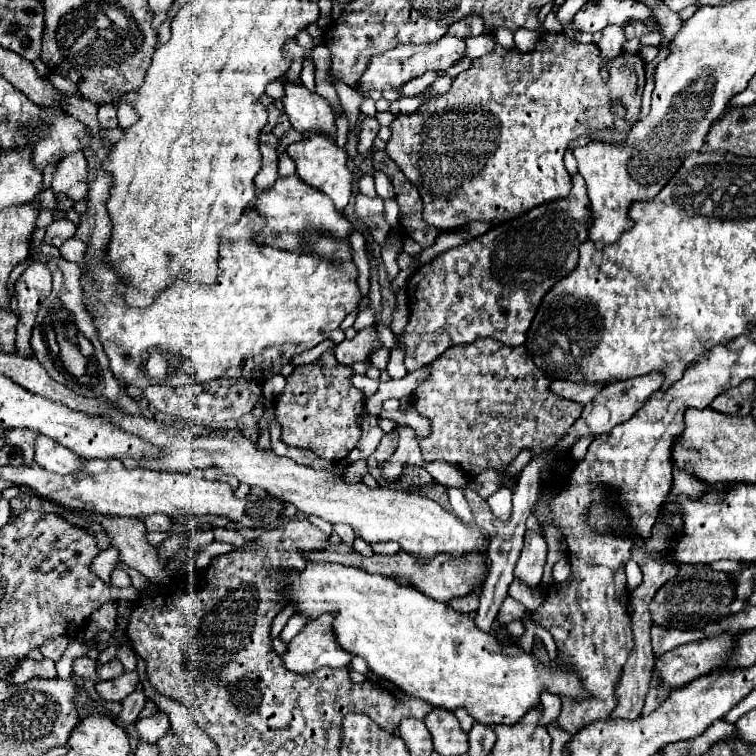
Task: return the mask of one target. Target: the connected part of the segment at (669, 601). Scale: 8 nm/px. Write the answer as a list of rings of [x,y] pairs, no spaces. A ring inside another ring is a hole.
[[[681,565],[677,577],[667,581],[653,597],[649,611],[653,623],[669,629],[703,629],[721,617],[729,617],[729,605],[735,601],[735,581],[729,573],[713,571],[709,565]]]

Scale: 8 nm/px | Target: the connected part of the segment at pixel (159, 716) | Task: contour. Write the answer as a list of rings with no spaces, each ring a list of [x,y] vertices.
[[[157,711],[155,715],[147,717],[147,719],[139,719],[137,721],[137,733],[139,733],[139,741],[147,741],[147,743],[155,743],[157,739],[161,739],[167,731],[169,731],[171,723],[167,713]]]

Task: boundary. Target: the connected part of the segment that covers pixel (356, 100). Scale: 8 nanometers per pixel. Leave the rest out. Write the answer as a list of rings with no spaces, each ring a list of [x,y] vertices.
[[[330,77],[332,78],[333,86],[337,91],[341,109],[343,109],[343,113],[347,115],[347,119],[349,119],[349,123],[351,123],[351,125],[353,125],[353,117],[357,117],[357,115],[359,115],[359,107],[361,107],[361,103],[363,103],[363,99],[371,97],[373,101],[377,101],[377,99],[381,99],[381,97],[383,97],[383,95],[381,95],[381,91],[357,93],[355,89],[345,85],[345,83],[335,79],[335,77]]]

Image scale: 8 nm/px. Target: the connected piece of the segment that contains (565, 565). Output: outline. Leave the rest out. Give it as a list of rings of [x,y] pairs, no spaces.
[[[567,559],[557,561],[557,563],[555,563],[555,567],[553,567],[553,577],[555,577],[555,581],[563,583],[563,581],[567,581],[567,579],[569,579],[569,575],[571,575],[569,561],[567,561]]]

